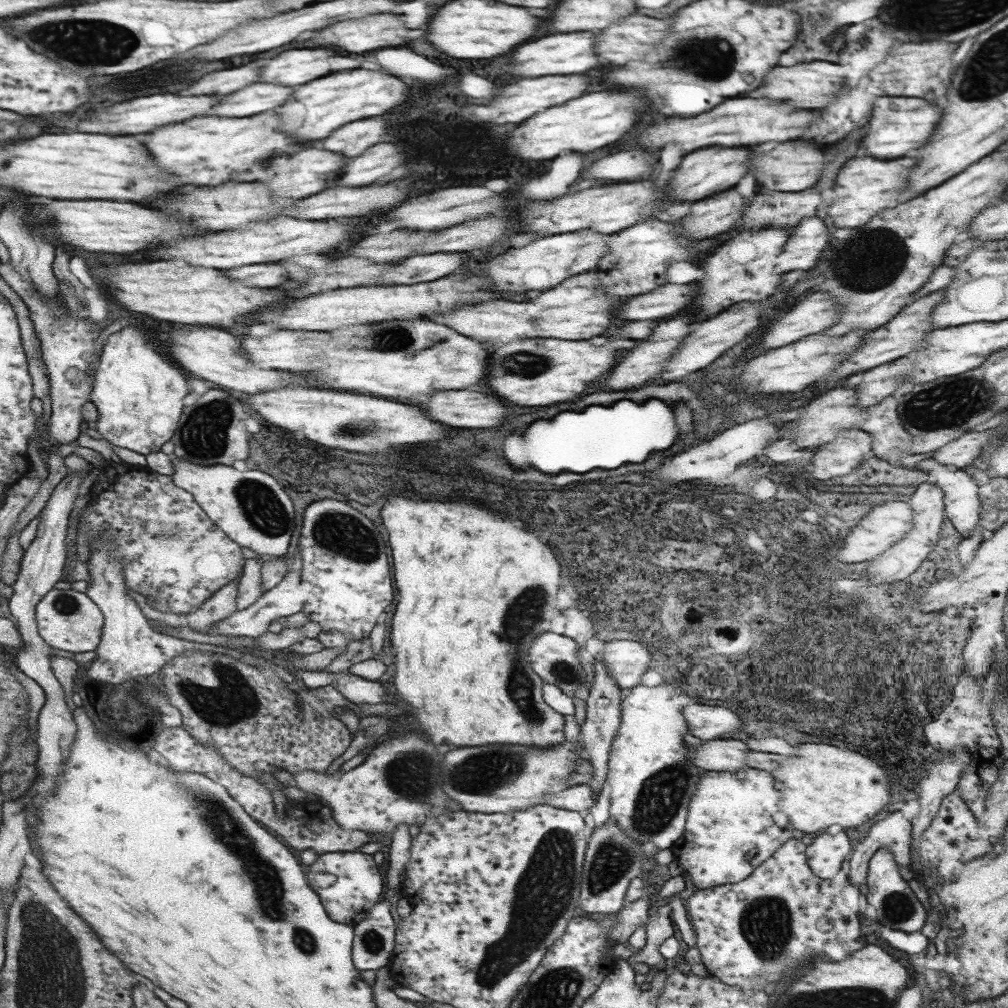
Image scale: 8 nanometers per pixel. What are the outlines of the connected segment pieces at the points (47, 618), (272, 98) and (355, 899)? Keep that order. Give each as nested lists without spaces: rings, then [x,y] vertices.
[[[54,589],[37,608],[40,634],[48,644],[73,653],[97,651],[105,634],[106,614],[88,592]]]
[[[252,84],[250,88],[238,90],[226,96],[208,116],[254,116],[272,108],[286,104],[286,100],[294,94],[294,88],[276,86],[276,84]]]
[[[361,851],[324,854],[312,866],[312,870],[308,868],[306,872],[310,872],[309,883],[318,888],[317,891],[321,893],[322,900],[334,920],[354,926],[368,915],[368,911],[376,903],[380,902],[383,882],[373,855]]]

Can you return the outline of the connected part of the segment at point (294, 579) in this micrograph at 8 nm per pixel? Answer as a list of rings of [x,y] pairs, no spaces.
[[[302,570],[290,572],[286,579],[280,582],[276,588],[264,593],[264,596],[256,604],[246,610],[236,611],[229,619],[222,620],[222,623],[216,624],[212,630],[206,631],[206,634],[252,636],[258,639],[269,632],[270,624],[274,620],[303,612],[306,606],[307,591],[302,575]]]

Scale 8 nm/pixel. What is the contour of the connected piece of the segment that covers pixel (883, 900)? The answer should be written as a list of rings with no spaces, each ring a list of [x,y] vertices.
[[[887,849],[878,850],[868,863],[867,870],[868,894],[867,902],[876,908],[877,924],[889,926],[892,930],[916,932],[924,926],[926,910],[918,901],[908,881],[902,878],[898,864],[894,861],[893,853]]]

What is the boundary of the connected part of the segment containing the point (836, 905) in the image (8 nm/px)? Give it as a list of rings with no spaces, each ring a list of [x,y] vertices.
[[[792,837],[782,844],[774,856],[758,866],[748,880],[740,883],[725,884],[707,889],[697,889],[685,901],[688,918],[697,934],[696,948],[703,957],[703,964],[710,976],[720,978],[726,984],[742,989],[745,994],[764,992],[766,984],[778,982],[784,974],[792,974],[804,962],[812,962],[822,954],[822,944],[826,940],[838,940],[850,953],[846,940],[860,938],[860,924],[856,912],[852,912],[840,898],[840,886],[832,886],[830,879],[819,877],[813,872],[809,862],[807,840]]]

